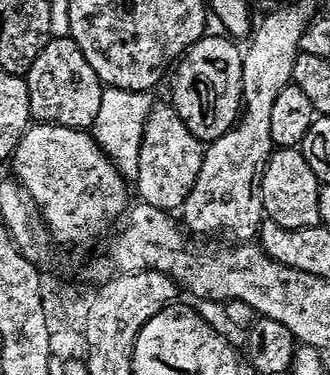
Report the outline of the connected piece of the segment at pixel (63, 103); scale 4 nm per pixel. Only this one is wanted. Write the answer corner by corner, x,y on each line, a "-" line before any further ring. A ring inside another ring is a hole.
51,37
24,77
28,88
30,117
34,122
51,122
77,130
93,127
96,112
100,112
104,87
96,72
92,72
92,64
84,60
84,52
80,52
70,37

